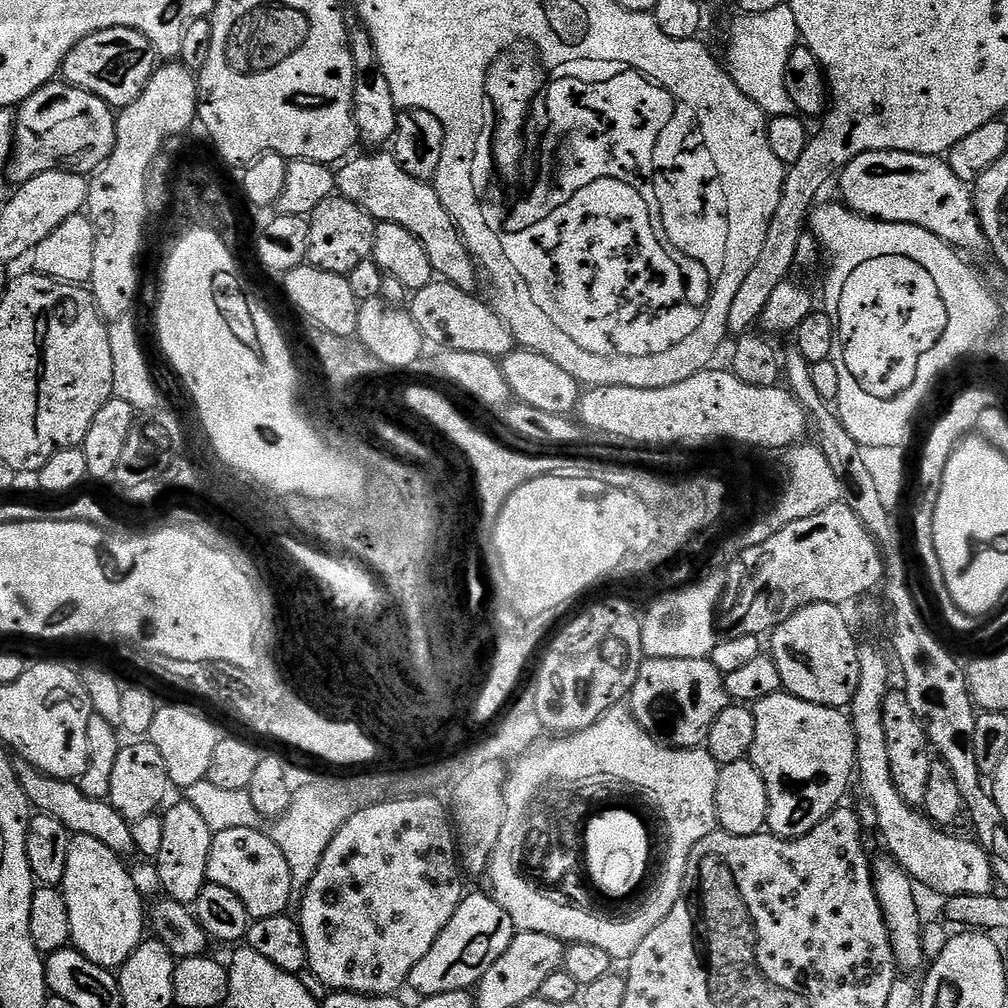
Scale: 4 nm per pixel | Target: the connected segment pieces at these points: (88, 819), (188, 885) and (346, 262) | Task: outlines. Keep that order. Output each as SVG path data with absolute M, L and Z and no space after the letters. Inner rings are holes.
M19 759L15 765L19 785L22 786L23 792L35 811L57 818L58 822L62 822L72 835L97 838L98 842L109 846L110 850L114 850L119 856L135 853L129 821L122 818L108 801L92 799L75 781L54 779L24 760Z
M180 802L170 808L163 813L162 850L158 850L154 863L158 878L161 879L163 895L173 904L192 906L195 905L198 894L202 894L204 885L208 883L206 862L210 862L210 846L214 834L202 814L194 810L194 806Z
M339 194L333 195L332 199L322 202L322 206L311 214L307 263L314 268L347 276L354 266L358 266L358 262L371 257L376 225L377 221L366 210Z

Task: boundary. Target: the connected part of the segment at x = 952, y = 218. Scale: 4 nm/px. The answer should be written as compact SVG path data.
M867 152L854 158L844 167L838 177L839 184L839 199L860 216L930 230L930 234L942 238L942 242L951 244L953 248L964 254L985 251L988 248L988 239L984 237L976 213L973 189L961 182L958 174L954 174L954 170L950 170L947 159L939 156L919 156L909 152Z

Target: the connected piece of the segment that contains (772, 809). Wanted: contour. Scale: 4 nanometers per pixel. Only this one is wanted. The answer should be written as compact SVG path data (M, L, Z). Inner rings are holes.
M783 690L762 698L752 708L754 714L754 746L750 759L766 782L768 795L767 831L784 840L796 840L810 834L835 808L841 807L848 783L853 783L856 772L856 739L847 711L818 706Z

